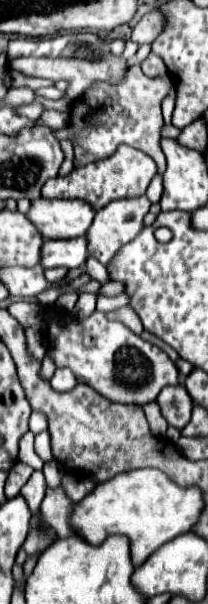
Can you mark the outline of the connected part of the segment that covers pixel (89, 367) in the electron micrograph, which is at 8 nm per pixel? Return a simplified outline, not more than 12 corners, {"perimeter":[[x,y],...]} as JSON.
{"perimeter":[[107,311],[51,313],[57,369],[113,403],[181,383],[175,363]]}

